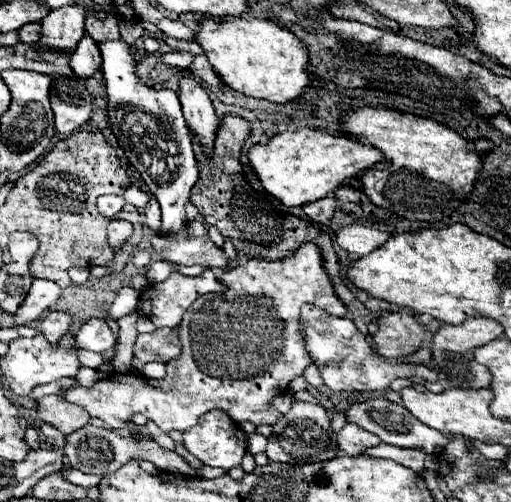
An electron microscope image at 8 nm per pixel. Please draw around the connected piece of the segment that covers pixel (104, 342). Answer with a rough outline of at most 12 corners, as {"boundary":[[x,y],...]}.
{"boundary":[[89,318],[75,334],[79,348],[107,352],[117,336],[103,318]]}

